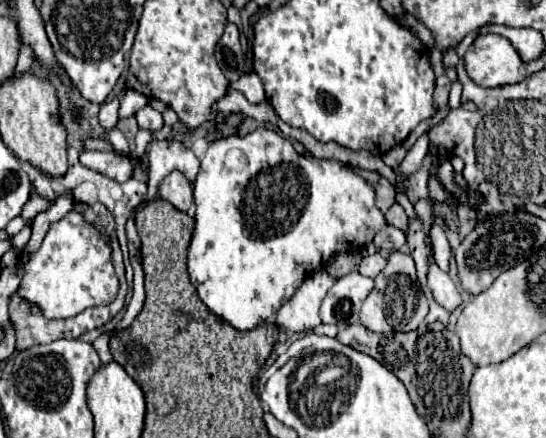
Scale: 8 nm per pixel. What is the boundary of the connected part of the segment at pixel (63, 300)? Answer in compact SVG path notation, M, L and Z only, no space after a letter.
M78 212L54 222L42 246L22 268L18 294L44 310L46 318L70 318L86 308L110 304L118 294L118 276L110 264L110 246L104 236Z

